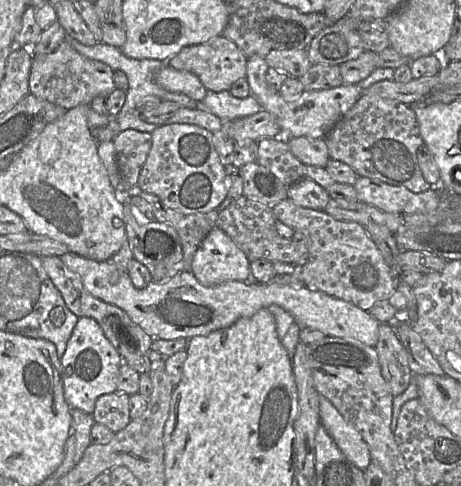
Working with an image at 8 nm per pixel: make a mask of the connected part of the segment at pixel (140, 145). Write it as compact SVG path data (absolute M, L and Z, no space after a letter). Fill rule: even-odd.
M125 130L114 139L119 176L124 191L135 187L151 148L151 133Z

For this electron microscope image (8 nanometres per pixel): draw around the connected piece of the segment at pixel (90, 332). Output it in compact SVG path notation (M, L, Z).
M93 318L78 319L60 360L64 396L71 408L92 414L98 397L117 391L118 375L123 359Z

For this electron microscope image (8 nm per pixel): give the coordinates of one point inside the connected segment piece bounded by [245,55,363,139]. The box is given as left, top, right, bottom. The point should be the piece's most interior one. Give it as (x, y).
(312, 114)

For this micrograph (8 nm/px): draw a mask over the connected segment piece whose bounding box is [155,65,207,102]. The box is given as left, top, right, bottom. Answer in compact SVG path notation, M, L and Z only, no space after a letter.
M170 65L164 66L155 75L155 82L165 90L183 93L197 102L202 102L207 94L198 76Z

